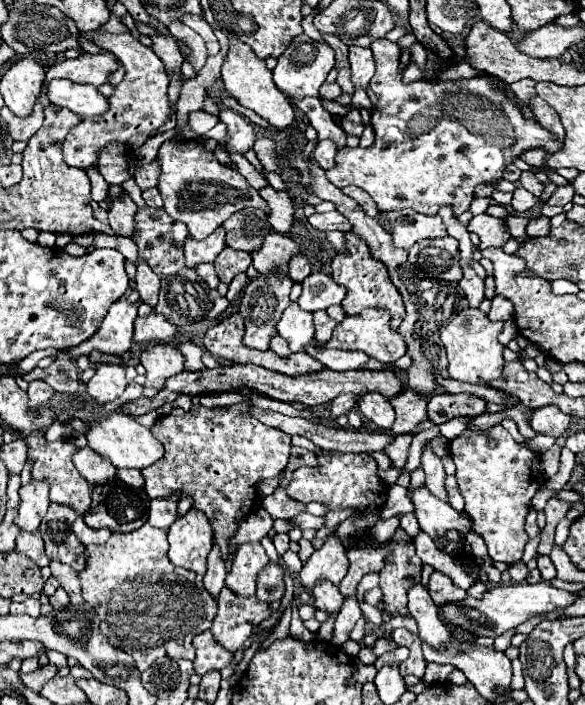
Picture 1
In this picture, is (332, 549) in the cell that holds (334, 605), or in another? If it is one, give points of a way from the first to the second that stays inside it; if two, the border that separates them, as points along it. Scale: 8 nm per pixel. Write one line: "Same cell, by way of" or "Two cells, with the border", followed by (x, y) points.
Two cells, with the border (308, 591), (312, 590), (321, 580), (331, 581), (331, 584), (339, 586)

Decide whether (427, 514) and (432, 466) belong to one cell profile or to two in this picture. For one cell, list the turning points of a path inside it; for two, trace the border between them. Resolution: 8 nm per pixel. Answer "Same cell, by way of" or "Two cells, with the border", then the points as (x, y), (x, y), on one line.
Two cells, with the border (425, 486), (426, 489), (430, 490), (430, 493), (434, 494), (434, 497), (437, 497), (439, 500), (445, 501), (447, 504), (449, 504)

